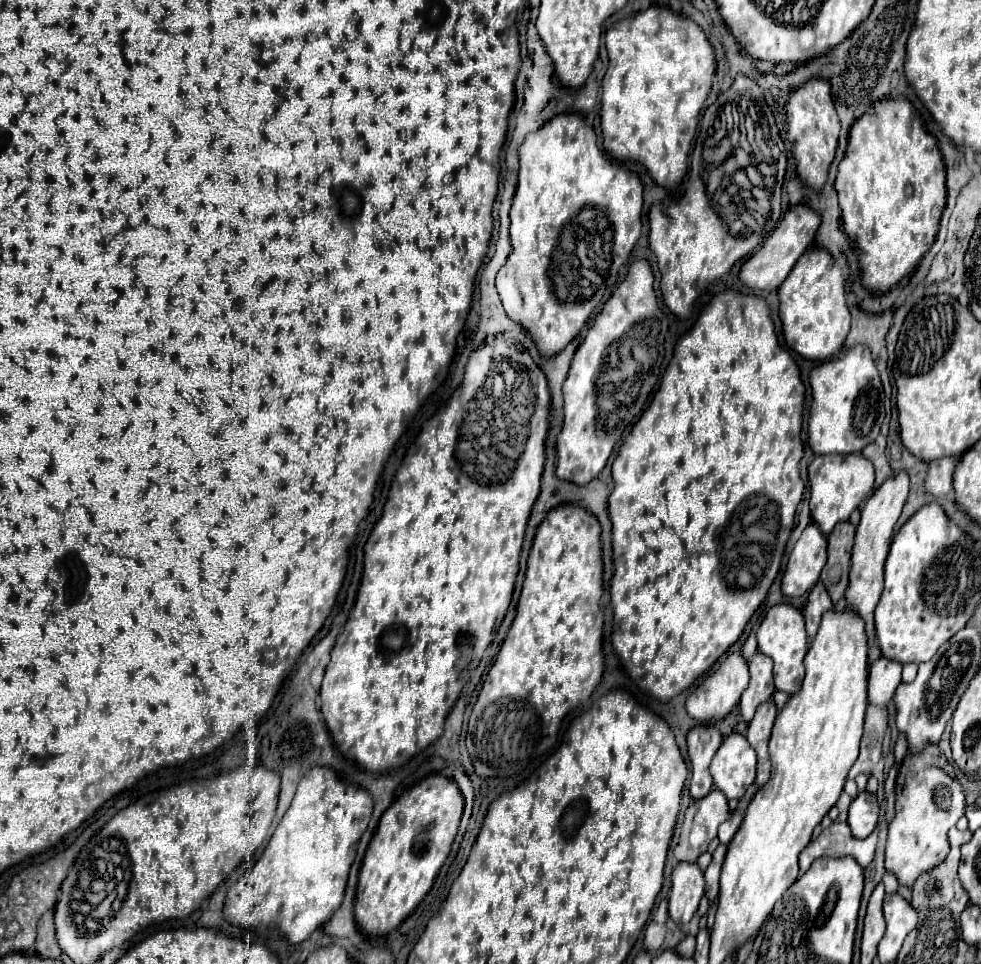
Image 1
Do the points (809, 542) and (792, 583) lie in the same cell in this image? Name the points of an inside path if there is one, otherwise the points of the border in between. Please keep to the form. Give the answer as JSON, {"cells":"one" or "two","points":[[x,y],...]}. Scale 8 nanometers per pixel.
{"cells":"one","points":[[805,563]]}

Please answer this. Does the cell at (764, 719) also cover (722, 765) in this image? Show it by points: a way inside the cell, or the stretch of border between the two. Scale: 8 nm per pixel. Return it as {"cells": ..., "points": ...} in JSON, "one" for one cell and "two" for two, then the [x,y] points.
{"cells":"two","points":[[744,732],[745,738],[750,742],[750,745],[754,748],[754,751],[756,751],[757,753],[757,775],[755,778],[755,783]]}

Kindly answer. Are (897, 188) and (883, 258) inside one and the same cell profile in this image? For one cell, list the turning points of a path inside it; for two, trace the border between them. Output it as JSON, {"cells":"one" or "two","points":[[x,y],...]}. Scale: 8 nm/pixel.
{"cells":"one","points":[[887,250]]}

